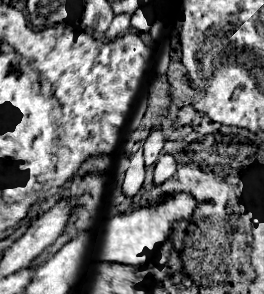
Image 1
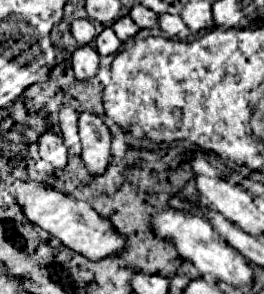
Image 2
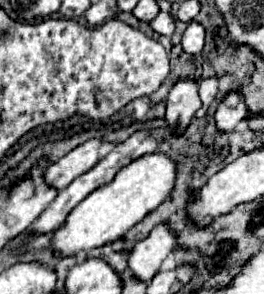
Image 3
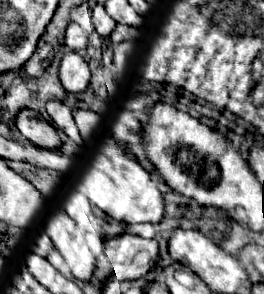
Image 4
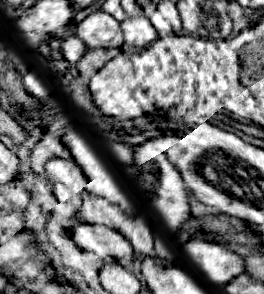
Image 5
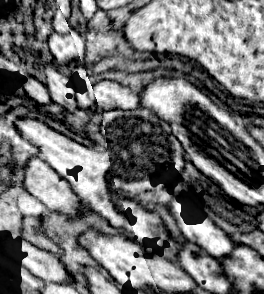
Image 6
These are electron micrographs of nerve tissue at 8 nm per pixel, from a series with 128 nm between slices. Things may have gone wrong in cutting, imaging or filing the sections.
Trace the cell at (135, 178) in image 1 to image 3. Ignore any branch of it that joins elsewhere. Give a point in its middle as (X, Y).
(183, 102)

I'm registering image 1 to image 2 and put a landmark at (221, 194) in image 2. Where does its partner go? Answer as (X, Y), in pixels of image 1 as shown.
(75, 189)

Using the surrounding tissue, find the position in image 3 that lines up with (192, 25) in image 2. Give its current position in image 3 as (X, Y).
(76, 16)

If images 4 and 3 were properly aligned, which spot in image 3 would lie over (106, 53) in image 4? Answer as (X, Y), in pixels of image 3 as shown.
(165, 45)

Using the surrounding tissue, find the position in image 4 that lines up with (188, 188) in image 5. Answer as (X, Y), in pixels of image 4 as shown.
(148, 165)

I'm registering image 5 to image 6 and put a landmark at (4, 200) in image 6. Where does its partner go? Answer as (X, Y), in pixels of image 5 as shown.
(4, 181)

